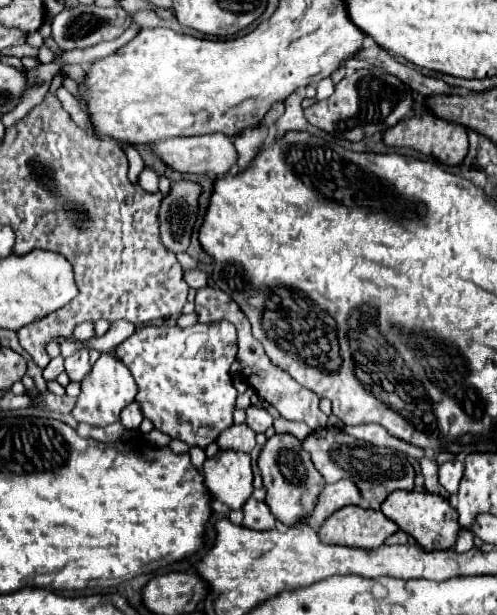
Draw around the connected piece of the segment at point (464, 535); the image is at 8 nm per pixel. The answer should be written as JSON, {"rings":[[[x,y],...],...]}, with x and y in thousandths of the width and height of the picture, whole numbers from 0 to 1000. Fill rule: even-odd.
{"rings":[[[928,860],[915,893],[928,899],[928,896],[940,896],[940,893],[948,893],[948,889],[952,889],[952,867],[948,867],[944,860]]]}

